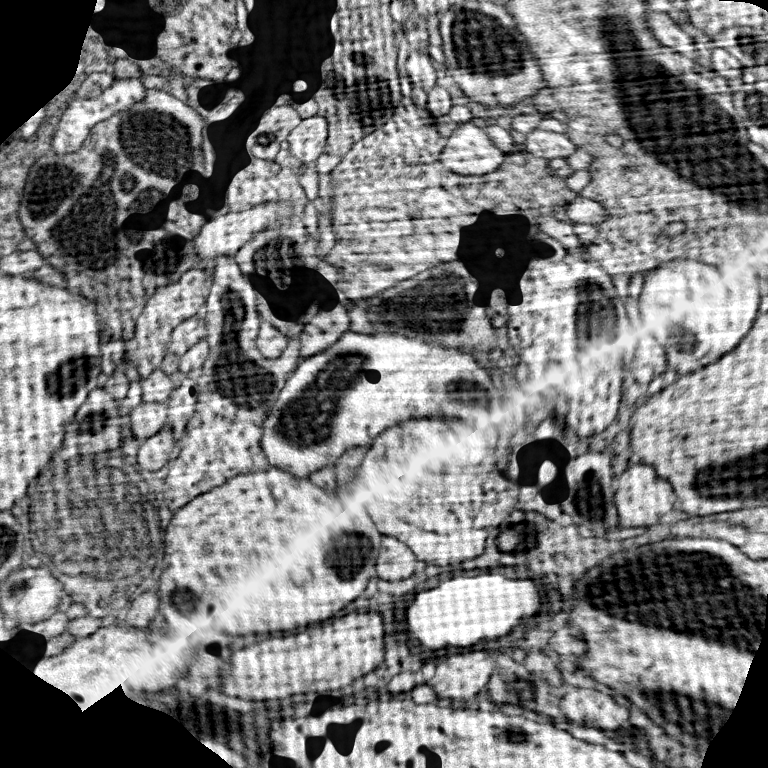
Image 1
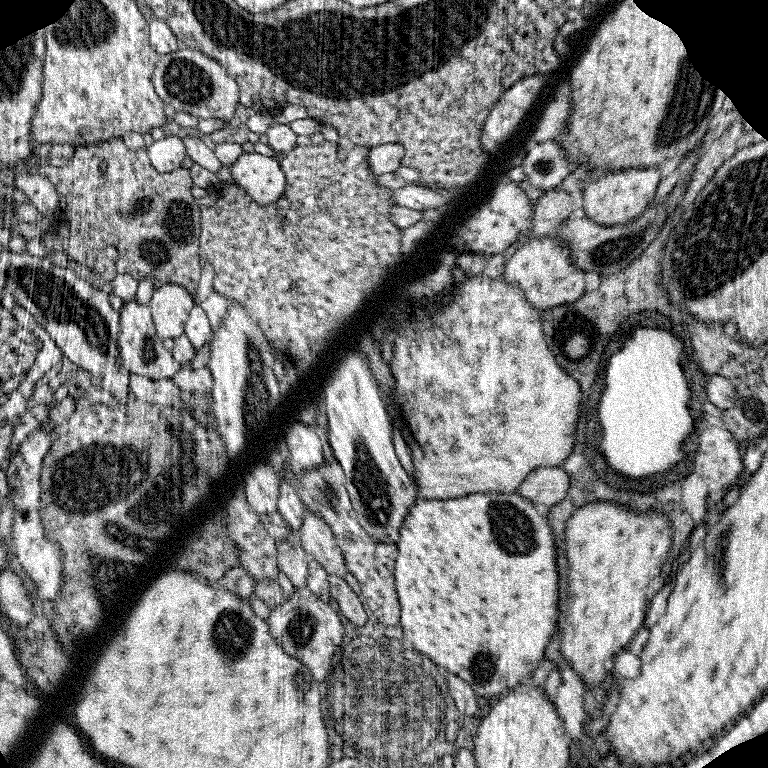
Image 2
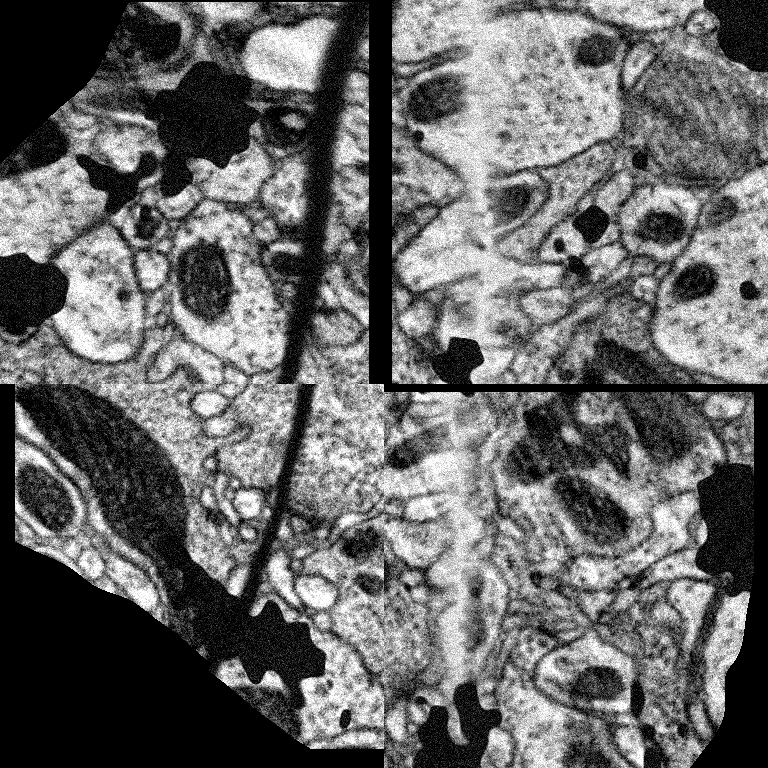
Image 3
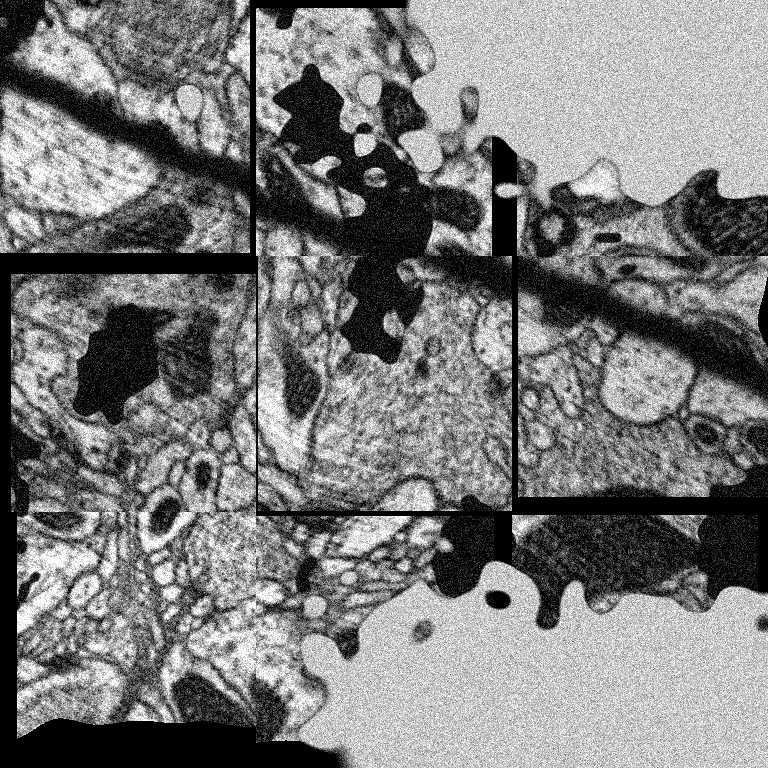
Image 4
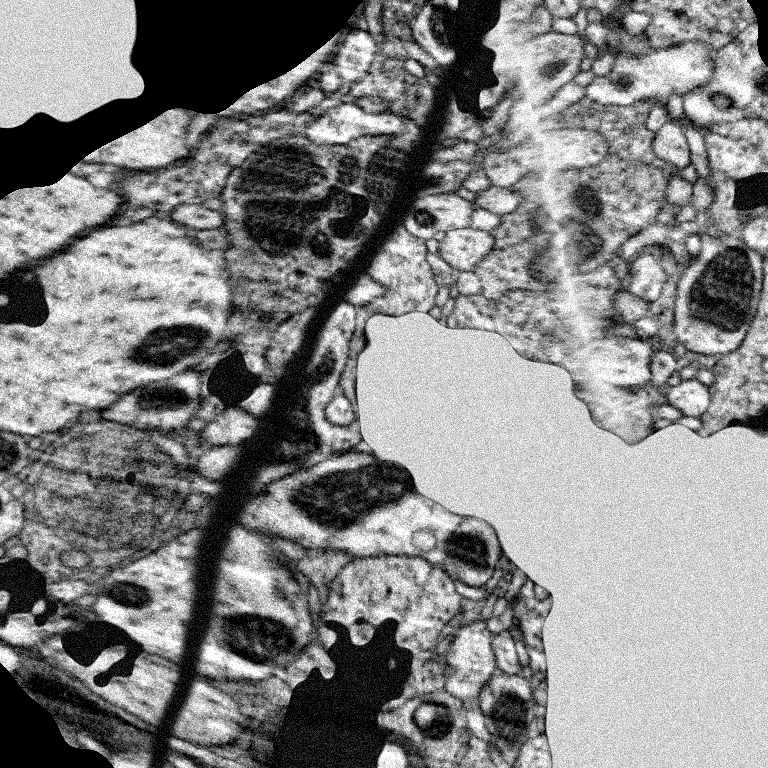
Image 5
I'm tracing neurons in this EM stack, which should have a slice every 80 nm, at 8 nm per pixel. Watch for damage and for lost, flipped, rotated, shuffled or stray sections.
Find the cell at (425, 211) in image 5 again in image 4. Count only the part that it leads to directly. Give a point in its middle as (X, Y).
(199, 486)

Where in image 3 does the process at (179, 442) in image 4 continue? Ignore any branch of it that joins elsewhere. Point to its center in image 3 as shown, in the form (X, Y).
(509, 556)

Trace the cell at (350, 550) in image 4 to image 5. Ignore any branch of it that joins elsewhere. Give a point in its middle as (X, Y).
(616, 361)

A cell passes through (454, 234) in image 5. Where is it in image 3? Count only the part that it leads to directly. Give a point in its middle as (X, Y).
(416, 545)

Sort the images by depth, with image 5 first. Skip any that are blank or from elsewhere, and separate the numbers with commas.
5, 1, 2, 3, 4

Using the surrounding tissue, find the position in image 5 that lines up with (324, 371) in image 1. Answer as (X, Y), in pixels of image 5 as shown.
(364, 473)

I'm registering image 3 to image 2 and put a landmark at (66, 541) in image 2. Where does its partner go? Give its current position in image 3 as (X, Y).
(652, 513)

